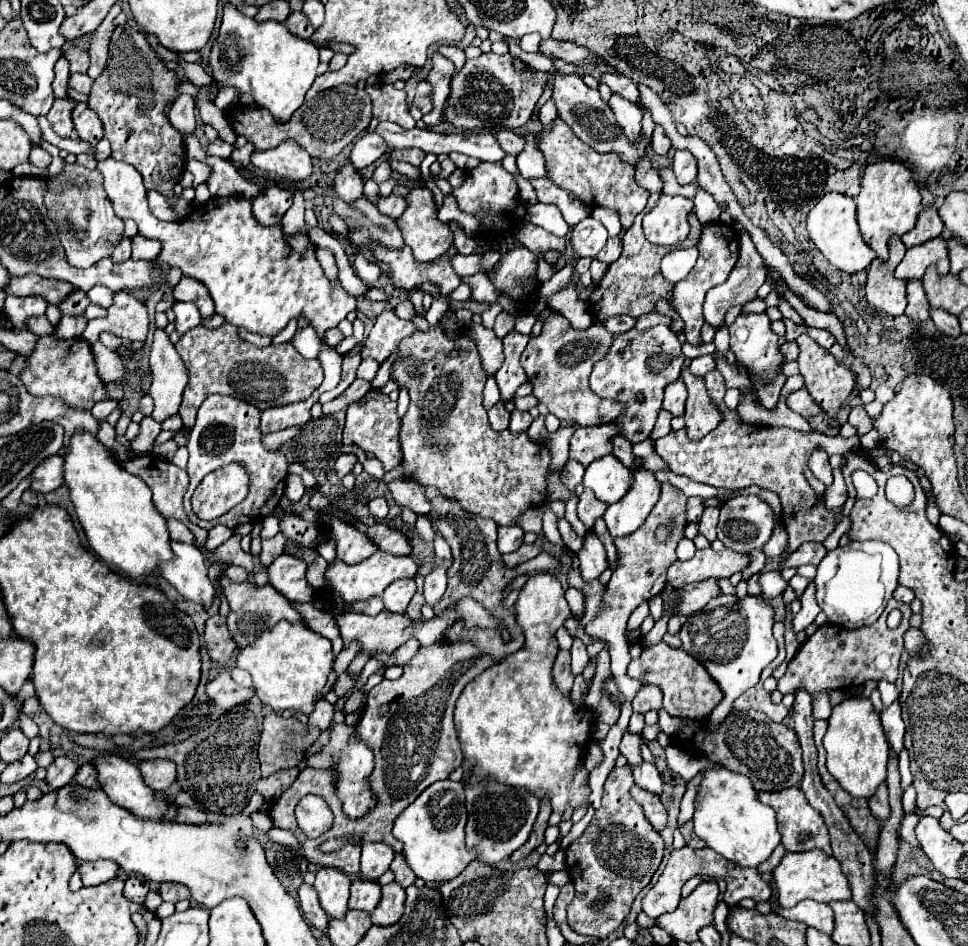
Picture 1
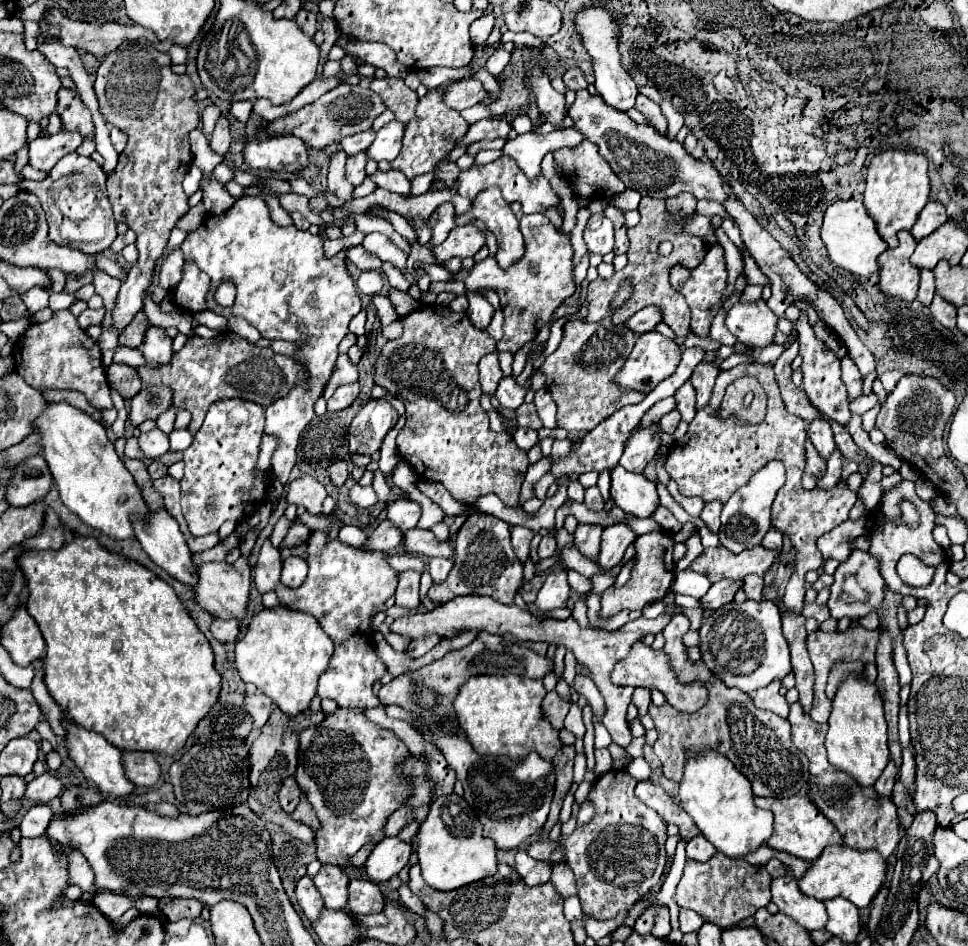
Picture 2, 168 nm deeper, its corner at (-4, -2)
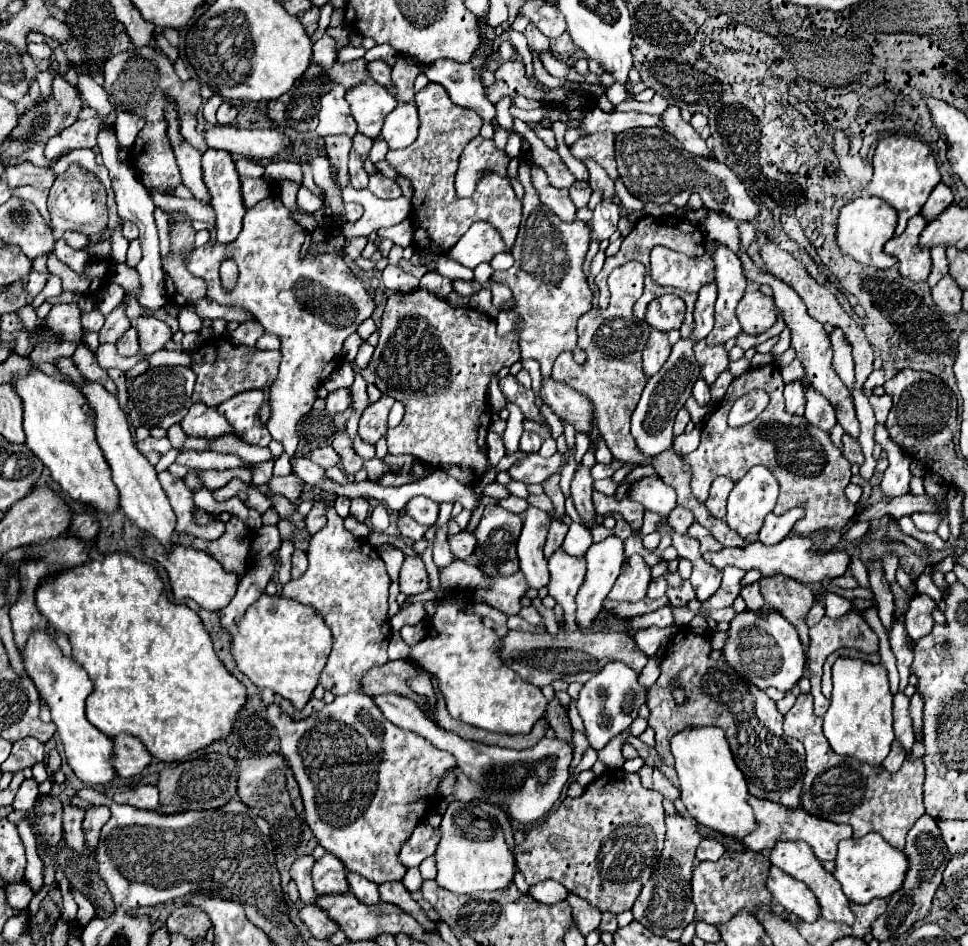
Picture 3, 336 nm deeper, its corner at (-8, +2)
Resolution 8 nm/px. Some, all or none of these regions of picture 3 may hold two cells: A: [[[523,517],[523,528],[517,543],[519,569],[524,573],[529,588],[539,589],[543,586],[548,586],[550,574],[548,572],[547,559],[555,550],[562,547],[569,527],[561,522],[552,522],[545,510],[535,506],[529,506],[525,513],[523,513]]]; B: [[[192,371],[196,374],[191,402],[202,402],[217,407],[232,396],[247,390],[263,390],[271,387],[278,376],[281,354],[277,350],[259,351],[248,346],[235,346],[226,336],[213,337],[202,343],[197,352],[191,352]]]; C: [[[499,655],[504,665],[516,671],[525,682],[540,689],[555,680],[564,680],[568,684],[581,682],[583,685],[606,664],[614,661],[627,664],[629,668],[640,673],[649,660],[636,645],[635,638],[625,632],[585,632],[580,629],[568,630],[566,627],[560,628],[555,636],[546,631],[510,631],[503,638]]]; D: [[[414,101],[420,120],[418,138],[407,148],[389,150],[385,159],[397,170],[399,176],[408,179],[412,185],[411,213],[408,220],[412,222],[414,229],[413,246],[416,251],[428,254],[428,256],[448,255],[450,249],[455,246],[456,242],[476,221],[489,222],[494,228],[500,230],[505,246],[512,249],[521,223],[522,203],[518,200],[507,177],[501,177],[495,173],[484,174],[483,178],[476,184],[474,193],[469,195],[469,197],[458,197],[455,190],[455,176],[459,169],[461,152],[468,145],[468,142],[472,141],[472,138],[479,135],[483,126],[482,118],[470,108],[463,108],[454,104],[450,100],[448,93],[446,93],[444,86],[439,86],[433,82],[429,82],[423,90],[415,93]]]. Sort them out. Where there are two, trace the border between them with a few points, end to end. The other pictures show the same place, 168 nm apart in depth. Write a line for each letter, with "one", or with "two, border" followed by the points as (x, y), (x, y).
A: two, border (552, 522), (547, 529), (542, 548), (542, 552), (547, 558)
B: one
C: one
D: one

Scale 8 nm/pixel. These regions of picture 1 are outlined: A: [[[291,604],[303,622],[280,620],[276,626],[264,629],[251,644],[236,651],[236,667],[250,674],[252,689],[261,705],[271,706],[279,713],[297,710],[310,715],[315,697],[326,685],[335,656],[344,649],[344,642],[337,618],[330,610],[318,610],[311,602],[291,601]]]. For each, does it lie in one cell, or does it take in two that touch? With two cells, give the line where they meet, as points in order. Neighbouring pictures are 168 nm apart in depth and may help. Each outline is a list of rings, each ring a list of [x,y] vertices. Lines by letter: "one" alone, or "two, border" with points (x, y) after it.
A: two, border (302, 622), (312, 631), (327, 638), (335, 655)

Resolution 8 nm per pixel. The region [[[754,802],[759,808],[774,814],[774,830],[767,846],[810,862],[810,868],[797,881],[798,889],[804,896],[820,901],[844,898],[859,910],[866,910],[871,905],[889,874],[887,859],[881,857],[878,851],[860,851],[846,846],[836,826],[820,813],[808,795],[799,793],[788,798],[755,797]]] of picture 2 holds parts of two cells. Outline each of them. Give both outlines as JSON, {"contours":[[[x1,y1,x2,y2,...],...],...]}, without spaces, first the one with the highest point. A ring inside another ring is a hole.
{"contours":[[[795,794,788,798,755,797,756,806,771,811,774,814,774,830,767,846,776,850,788,852,797,858,811,861,820,857,826,846,841,845,843,838,836,826,820,813,810,797]],[[841,845,826,846,819,858,810,862,810,868,797,881,798,889,816,900,826,901,836,897,844,898,856,905,859,910,866,910,871,905,876,893,882,889,885,879,888,878,889,864,876,850,860,851]]]}

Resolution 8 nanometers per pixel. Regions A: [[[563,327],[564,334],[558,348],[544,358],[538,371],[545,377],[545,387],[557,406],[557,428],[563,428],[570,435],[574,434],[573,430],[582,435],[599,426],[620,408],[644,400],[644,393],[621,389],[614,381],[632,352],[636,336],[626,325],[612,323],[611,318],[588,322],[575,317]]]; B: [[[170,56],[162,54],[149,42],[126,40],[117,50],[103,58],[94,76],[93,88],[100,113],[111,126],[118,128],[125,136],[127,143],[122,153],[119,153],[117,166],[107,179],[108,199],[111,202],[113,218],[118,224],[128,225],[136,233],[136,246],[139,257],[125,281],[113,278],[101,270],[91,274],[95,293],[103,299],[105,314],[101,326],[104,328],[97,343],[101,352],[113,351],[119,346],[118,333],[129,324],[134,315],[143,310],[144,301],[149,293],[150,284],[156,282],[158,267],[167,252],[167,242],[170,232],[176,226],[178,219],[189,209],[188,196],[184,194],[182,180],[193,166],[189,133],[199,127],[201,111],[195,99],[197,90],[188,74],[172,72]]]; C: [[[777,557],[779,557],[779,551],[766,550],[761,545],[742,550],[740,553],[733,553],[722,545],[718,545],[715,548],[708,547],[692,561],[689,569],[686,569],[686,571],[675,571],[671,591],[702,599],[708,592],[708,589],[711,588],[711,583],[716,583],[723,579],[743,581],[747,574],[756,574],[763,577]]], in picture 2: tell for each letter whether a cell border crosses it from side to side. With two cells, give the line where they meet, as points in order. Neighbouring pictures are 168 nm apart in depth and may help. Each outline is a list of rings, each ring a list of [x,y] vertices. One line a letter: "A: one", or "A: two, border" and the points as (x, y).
A: one
B: two, border (123, 281), (118, 288), (117, 298), (111, 312), (112, 325), (104, 328)
C: two, border (689, 569), (702, 573), (711, 582)

